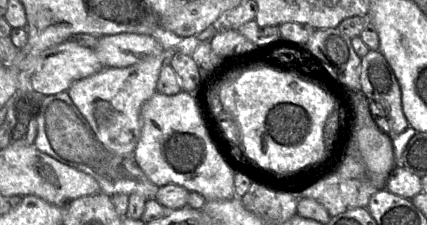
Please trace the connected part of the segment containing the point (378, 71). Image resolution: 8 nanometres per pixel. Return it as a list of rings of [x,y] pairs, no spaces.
[[[370,50],[361,58],[360,85],[369,101],[375,101],[384,108],[391,135],[401,134],[409,127],[402,109],[399,83],[379,50]]]

